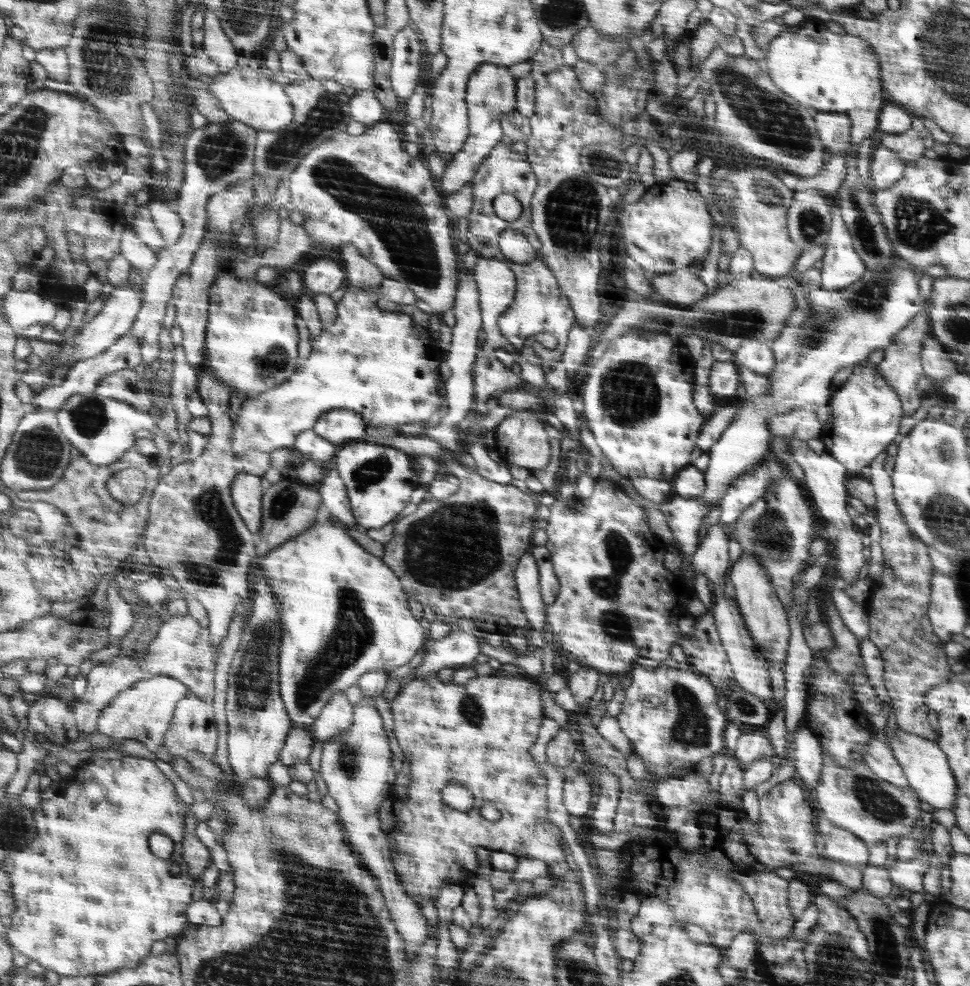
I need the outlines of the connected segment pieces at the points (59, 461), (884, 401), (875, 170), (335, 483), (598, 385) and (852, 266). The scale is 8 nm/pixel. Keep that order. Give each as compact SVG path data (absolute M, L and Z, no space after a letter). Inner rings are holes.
M44 410L38 414L27 414L20 423L18 432L2 463L2 480L16 492L21 490L48 490L55 487L63 478L72 462L72 448L68 435L62 430L59 411Z
M867 360L854 366L852 375L836 387L833 400L826 405L829 408L828 419L818 437L825 446L825 452L850 467L850 474L864 474L872 460L880 452L885 452L892 440L900 438L898 427L905 416L900 397L882 377L878 367Z
M878 146L871 153L870 174L873 191L890 189L904 177L904 162L889 147Z
M332 462L327 466L328 474L319 485L323 508L331 517L335 517L340 523L350 528L356 524L357 519L353 516L348 491L336 466Z
M630 332L630 334L622 334L622 338L618 338L618 342L612 342L608 346L608 350L596 360L594 365L591 365L591 370L580 389L581 398L584 399L584 421L588 424L588 430L594 435L597 445L600 447L606 459L608 459L613 466L614 470L618 470L624 477L634 478L639 476L649 476L657 479L665 479L672 482L674 476L684 468L688 467L690 458L692 458L692 450L696 446L696 438L702 430L702 424L704 424L704 416L698 412L696 406L694 406L694 400L692 398L692 370L688 368L692 364L690 360L690 352L686 350L684 344L680 344L680 341L674 340L670 335L660 334L638 334L638 332Z
M831 199L830 205L834 205L833 228L830 229L830 238L824 246L819 267L821 288L838 292L862 278L867 270L852 246L852 237L841 217L838 204Z

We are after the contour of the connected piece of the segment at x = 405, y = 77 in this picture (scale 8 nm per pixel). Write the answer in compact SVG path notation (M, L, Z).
M408 25L393 39L391 88L397 102L404 107L409 96L420 85L420 57L424 53L422 40L416 30Z

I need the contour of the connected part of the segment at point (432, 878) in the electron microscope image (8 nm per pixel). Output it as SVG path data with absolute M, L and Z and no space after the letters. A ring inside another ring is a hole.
M433 673L409 681L392 700L391 709L394 714L394 733L400 748L404 752L412 750L412 758L428 758L428 762L412 760L420 764L416 764L416 780L412 780L408 786L405 800L401 800L397 794L391 795L380 809L382 829L390 836L388 842L393 866L398 868L395 872L398 872L398 879L402 886L406 886L406 894L410 894L414 902L435 902L438 892L448 884L462 888L471 886L480 864L476 855L476 848L480 846L518 858L544 860L552 874L557 877L566 875L568 862L562 848L562 832L556 824L546 822L546 776L530 756L530 748L536 742L542 722L540 688L538 684L532 688L530 676L476 676L464 684L458 684L444 682L437 673ZM454 782L464 784L472 792L473 805L470 809L456 810L442 801L440 790ZM486 804L500 812L500 819L490 821L482 817L480 808Z

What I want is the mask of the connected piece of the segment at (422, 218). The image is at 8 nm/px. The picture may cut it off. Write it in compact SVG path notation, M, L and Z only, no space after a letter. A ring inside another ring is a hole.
M387 120L369 126L361 135L354 136L344 131L314 147L306 153L298 167L289 175L286 186L291 194L290 202L298 213L304 215L302 225L304 225L306 233L310 235L310 239L316 243L316 247L326 247L325 252L331 252L333 248L338 248L341 245L354 245L358 247L360 254L364 255L366 260L376 264L387 278L392 278L406 285L417 296L423 307L436 312L440 317L446 310L452 310L454 296L457 296L456 268L454 268L454 248L452 248L454 244L452 244L452 238L450 238L450 220L444 214L444 198L436 190L436 184L430 178L428 168L404 150L402 140L398 140L398 134L394 132L394 128Z

